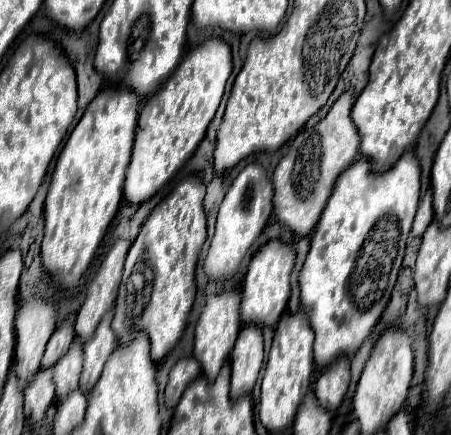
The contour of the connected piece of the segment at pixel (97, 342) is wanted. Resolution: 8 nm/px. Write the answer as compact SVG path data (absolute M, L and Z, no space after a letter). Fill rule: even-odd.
M109 309L105 313L105 317L101 319L93 339L89 339L83 347L85 363L83 363L83 373L81 373L81 389L85 393L89 393L93 389L93 385L97 383L97 379L103 371L103 365L105 365L107 357L117 347L117 337L111 329L111 319L113 319L113 309Z

